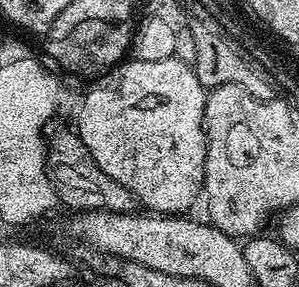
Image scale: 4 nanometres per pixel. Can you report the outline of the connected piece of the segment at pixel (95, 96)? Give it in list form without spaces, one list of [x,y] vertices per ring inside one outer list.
[[[171,57],[167,60],[132,60],[122,61],[120,64],[112,67],[108,72],[100,75],[92,83],[93,86],[85,94],[85,99],[81,102],[81,111],[77,114],[77,126],[75,132],[83,140],[83,144],[87,148],[87,152],[91,152],[91,156],[95,160],[95,164],[99,164],[99,168],[107,176],[111,176],[111,180],[115,180],[115,184],[123,184],[123,188],[127,188],[127,192],[131,192],[131,196],[138,203],[141,202],[146,211],[155,214],[175,214],[184,215],[193,205],[198,205],[199,199],[203,194],[205,184],[205,96],[207,87],[199,80],[199,76],[193,71],[192,65],[188,62],[180,62],[178,58]]]

